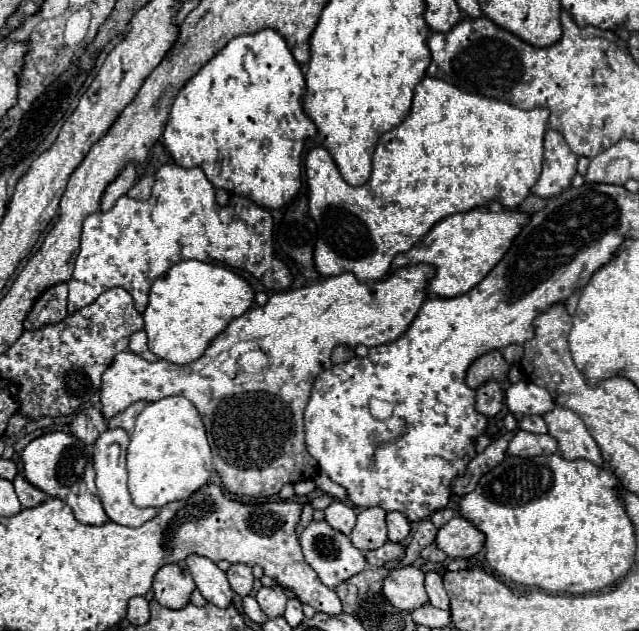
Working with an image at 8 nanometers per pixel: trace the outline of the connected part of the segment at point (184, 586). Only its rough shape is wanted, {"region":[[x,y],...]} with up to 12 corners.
{"region":[[165,564],[153,578],[155,600],[183,608],[195,590],[191,574]]}

